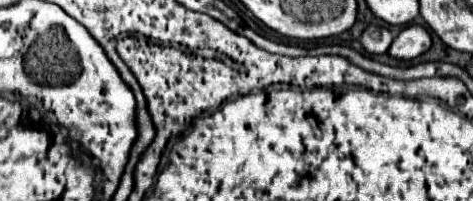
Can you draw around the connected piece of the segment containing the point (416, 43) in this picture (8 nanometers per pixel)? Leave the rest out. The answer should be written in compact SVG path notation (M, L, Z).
M411 25L411 27L405 27L393 39L387 53L399 61L411 61L421 53L425 53L429 47L431 47L431 35L427 33L427 29L421 25Z

